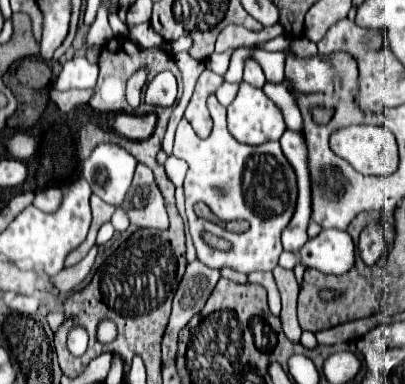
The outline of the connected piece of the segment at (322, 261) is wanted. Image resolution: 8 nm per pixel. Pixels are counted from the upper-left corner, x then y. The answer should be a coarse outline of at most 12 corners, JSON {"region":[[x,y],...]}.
{"region":[[322,230],[282,268],[302,262],[324,274],[346,274],[356,260],[348,232]]}

